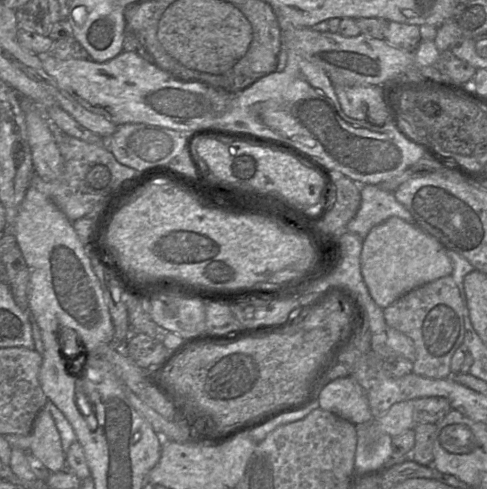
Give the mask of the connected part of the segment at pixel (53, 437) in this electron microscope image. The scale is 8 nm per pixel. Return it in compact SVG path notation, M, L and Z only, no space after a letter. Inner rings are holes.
M44 407L38 412L31 430L29 453L37 458L50 473L66 465L59 431L51 413Z

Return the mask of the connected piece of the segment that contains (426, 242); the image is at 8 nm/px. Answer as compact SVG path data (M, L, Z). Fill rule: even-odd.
M390 217L374 226L363 239L360 266L369 294L382 309L417 287L450 276L453 265L446 249L419 225Z

